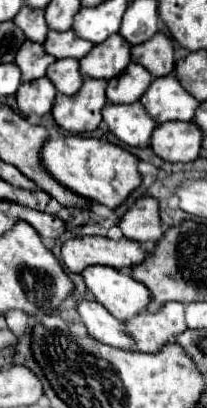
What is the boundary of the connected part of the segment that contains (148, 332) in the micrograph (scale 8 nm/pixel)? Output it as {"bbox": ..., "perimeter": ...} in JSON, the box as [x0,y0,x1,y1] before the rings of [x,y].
{"bbox":[126,303,186,353],"perimeter":[[[166,303],[158,313],[142,311],[140,315],[128,319],[126,335],[134,341],[136,349],[142,353],[154,353],[158,347],[174,341],[174,337],[186,331],[184,323],[184,305],[182,303]]]}

